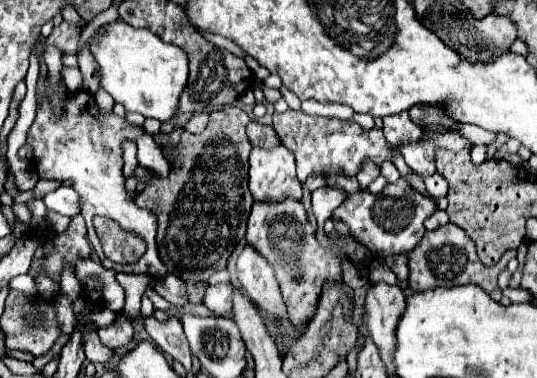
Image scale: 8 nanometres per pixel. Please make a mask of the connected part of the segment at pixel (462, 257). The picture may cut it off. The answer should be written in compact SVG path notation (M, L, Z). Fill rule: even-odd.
M449 222L441 228L437 228L435 232L427 232L425 238L421 240L421 246L417 246L417 250L413 250L413 254L407 254L409 270L411 270L411 290L423 292L423 290L437 288L437 286L451 288L451 286L459 286L459 284L477 284L477 286L485 288L493 300L499 300L501 290L497 286L497 276L501 270L505 270L509 260L516 258L516 255L516 250L508 250L495 266L489 268L489 266L481 264L473 240L459 226Z

